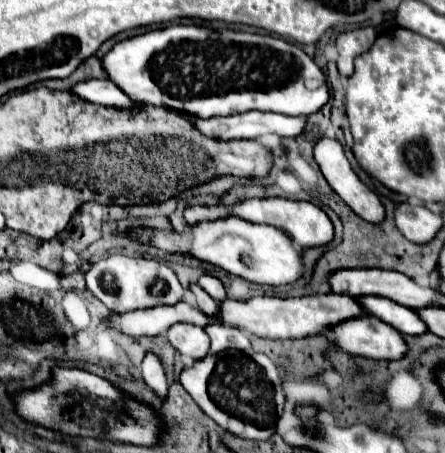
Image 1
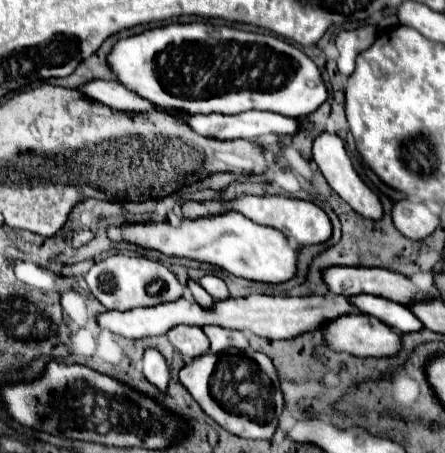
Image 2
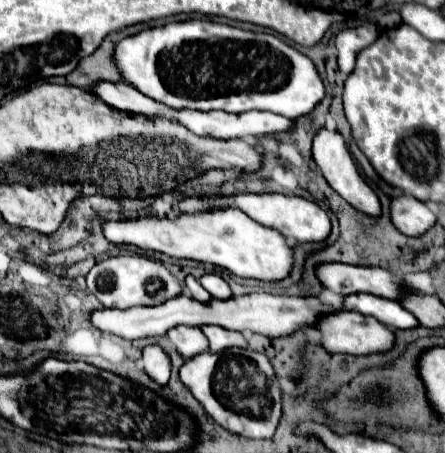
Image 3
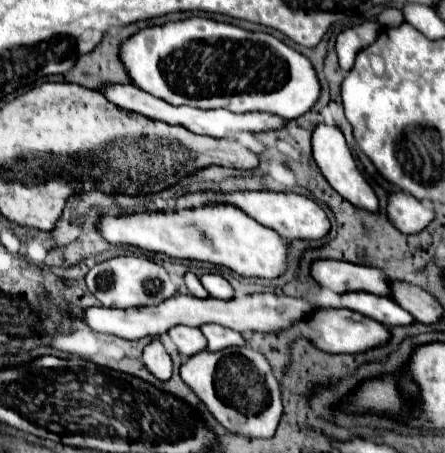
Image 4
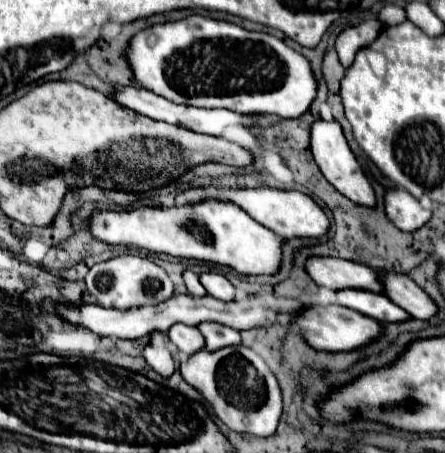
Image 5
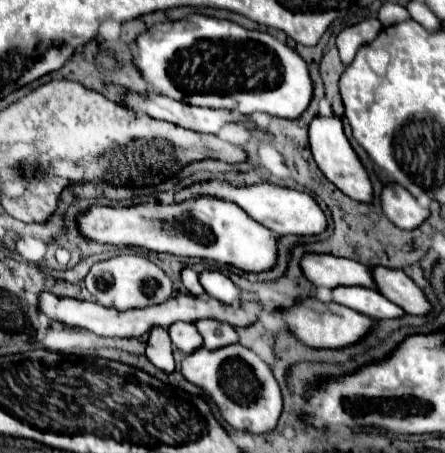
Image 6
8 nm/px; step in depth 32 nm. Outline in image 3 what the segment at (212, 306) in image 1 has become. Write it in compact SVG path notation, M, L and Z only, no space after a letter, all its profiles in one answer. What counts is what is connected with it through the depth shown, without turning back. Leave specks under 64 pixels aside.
M186 276L186 288L188 288L190 294L192 294L196 300L200 300L200 302L208 302L208 300L212 298L194 276Z

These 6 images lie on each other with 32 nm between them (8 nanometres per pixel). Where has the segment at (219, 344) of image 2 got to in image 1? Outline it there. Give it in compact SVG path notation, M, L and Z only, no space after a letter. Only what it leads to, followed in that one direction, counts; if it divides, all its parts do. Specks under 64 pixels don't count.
M208 324L204 328L204 332L212 340L212 348L210 348L212 354L218 354L218 352L228 350L228 348L236 348L236 350L248 350L250 348L250 340L246 338L246 334L242 330L220 326L220 324Z

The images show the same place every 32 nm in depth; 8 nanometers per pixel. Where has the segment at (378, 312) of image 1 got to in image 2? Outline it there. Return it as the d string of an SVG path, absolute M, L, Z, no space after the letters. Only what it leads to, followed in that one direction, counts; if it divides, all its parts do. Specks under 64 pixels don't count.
M360 294L360 296L352 296L348 300L352 300L352 304L356 304L356 308L360 308L360 314L376 316L380 322L388 324L390 328L394 328L398 332L416 332L422 328L422 322L418 318L414 318L414 314L408 308L404 308L402 304L396 304L388 298Z

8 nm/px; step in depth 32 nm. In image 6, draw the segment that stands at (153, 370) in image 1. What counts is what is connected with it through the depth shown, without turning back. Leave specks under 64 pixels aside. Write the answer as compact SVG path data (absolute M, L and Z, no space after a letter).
M152 328L150 338L148 338L148 346L146 346L146 356L160 370L164 370L164 372L174 370L172 340L168 336L168 328Z

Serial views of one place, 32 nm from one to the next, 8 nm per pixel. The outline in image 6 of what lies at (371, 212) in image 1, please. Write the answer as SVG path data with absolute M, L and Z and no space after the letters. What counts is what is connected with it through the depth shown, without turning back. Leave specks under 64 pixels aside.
M336 114L314 116L314 120L310 122L308 138L310 138L310 148L314 154L314 160L316 160L318 168L324 172L324 176L330 182L334 182L350 198L354 198L358 202L372 202L372 186L370 186L368 172L366 172L364 164L360 162L358 154L354 152L354 148L350 146L348 138L344 134L344 128L342 128L342 120Z

